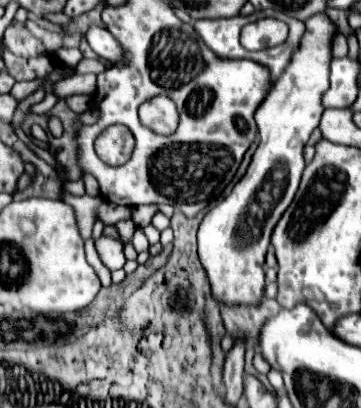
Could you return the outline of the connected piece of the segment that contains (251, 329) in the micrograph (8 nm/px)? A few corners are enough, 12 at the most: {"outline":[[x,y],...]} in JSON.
{"outline":[[276,299],[260,305],[220,303],[226,331],[256,341],[260,325],[278,313]]}

